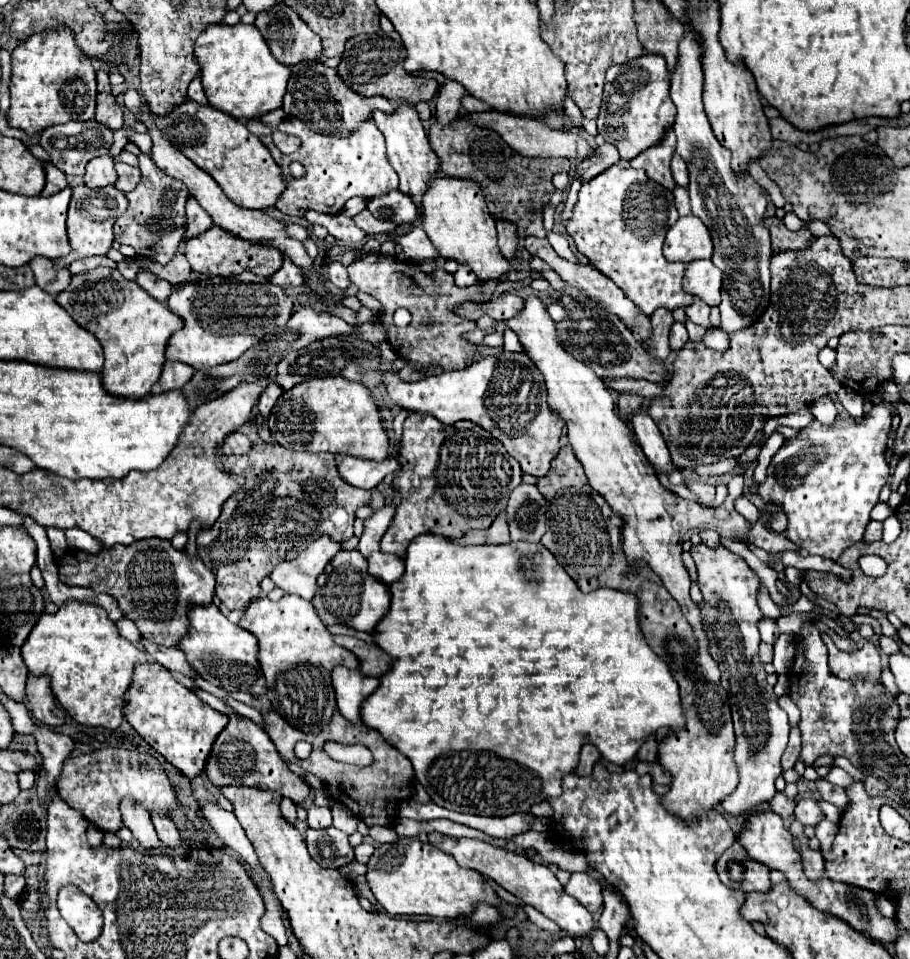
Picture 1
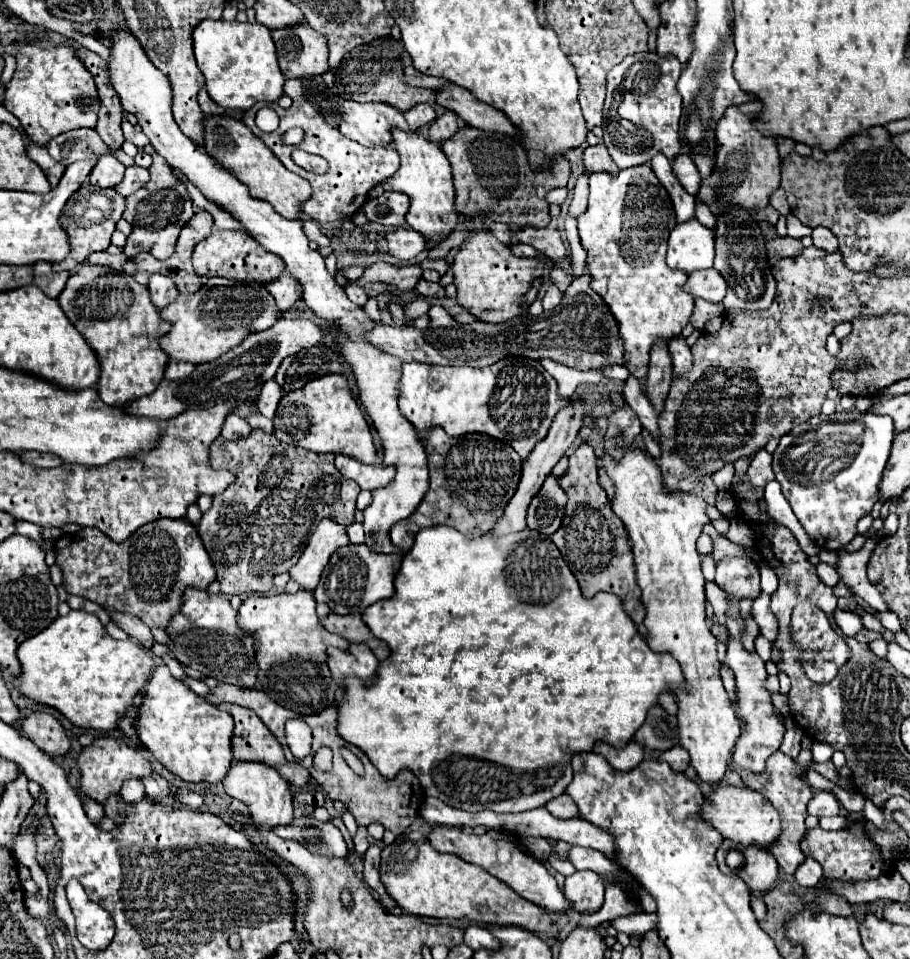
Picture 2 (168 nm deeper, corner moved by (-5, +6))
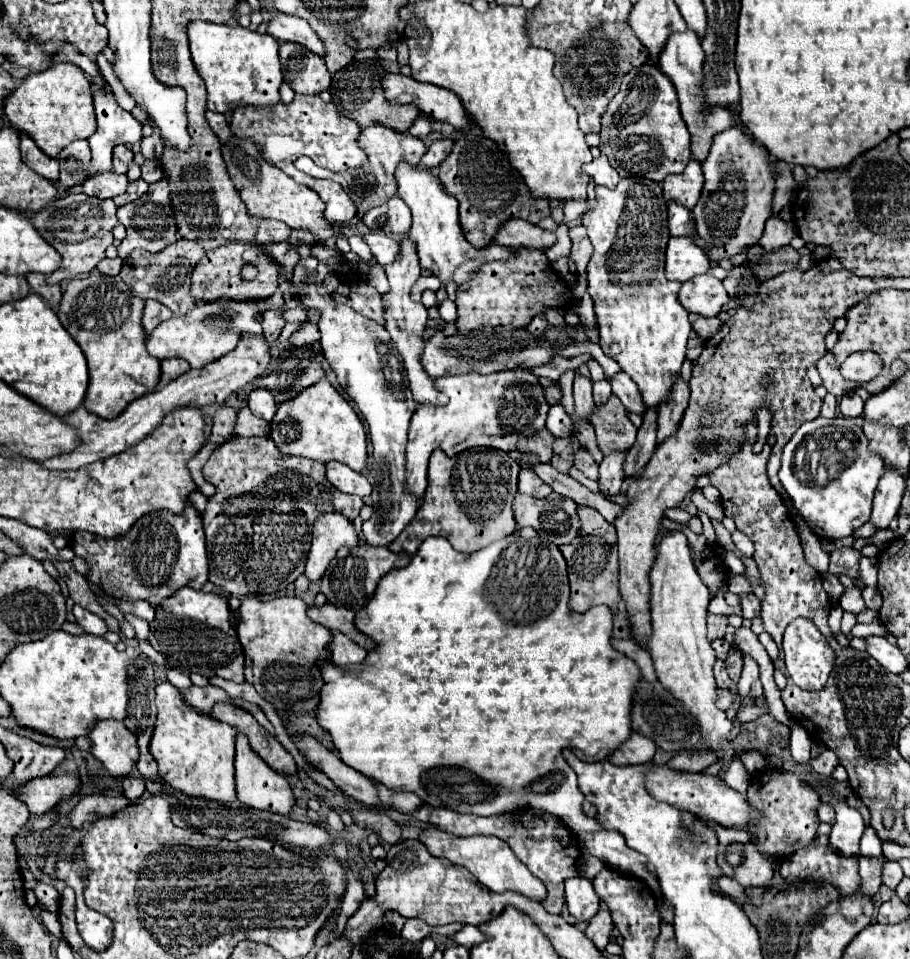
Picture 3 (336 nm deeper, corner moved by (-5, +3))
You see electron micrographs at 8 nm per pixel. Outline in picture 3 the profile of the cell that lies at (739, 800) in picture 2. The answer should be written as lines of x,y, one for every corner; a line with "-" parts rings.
656,766
646,774
646,788
648,792
660,800
666,802
678,810
692,812
700,818
712,820
722,828
734,828
734,830
746,830
750,824
758,824
762,820
762,812
758,808
752,808
750,802
736,790
732,790
724,780
718,776
706,776
706,774
688,774
688,772
674,772
666,766

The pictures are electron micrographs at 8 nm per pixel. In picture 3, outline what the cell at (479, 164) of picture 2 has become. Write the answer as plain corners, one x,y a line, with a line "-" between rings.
470,130
454,142
452,152
438,166
438,178
446,192
460,202
460,224
466,240
474,248
488,246
498,228
512,218
538,224
542,218
550,216
550,202
546,198
534,198
524,178
512,168
508,156
494,140
488,140
480,132

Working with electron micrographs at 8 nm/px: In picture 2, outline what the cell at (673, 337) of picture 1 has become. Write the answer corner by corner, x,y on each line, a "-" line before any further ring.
684,337
670,341
668,353
670,353
670,359
672,359
672,369
674,369
672,377
678,379
678,377
682,377
682,373
686,375
692,369
692,355
690,355
690,349
688,349

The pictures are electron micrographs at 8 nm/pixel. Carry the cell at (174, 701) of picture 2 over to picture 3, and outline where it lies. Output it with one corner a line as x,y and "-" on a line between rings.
168,680
156,684
156,726
150,740
150,752
158,762
160,776
188,796
204,796
220,802
232,802
234,790
234,746
236,730
212,716
198,714
182,700
182,694

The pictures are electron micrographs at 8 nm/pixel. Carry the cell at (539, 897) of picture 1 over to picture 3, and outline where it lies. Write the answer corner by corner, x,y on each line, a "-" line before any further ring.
428,826
426,830
422,830
422,834
418,836
418,840
428,848
430,854
438,856
438,858
448,858
454,864
460,864
464,868
468,868
474,878
484,884
486,888
490,888
492,892
518,892
530,900
544,900
546,898
546,886
542,884
542,880
538,880
512,852
512,848
496,838
496,836
454,836
448,832
442,832
436,826

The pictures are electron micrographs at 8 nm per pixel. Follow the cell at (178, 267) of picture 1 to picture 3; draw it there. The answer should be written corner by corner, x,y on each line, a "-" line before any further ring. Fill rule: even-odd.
182,238
158,254
134,250
124,260
124,266
120,270
120,278
124,284
130,286
130,290
138,298
158,300
158,302
166,304
174,314
182,316
196,306
196,300
190,296
190,276
192,276
194,266
202,260
204,254
206,254
204,248
196,240
182,240
-
176,260
182,260
182,262
176,262

